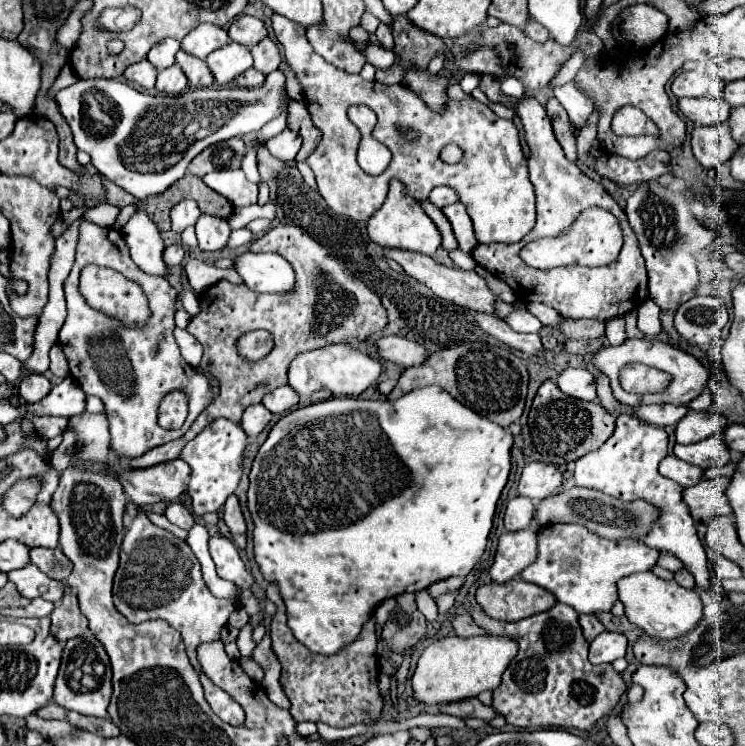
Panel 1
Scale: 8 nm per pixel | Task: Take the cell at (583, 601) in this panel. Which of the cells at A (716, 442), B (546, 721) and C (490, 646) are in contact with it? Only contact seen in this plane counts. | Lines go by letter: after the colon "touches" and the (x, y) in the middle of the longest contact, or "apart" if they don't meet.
A: apart
B: touches (569, 606)
C: apart

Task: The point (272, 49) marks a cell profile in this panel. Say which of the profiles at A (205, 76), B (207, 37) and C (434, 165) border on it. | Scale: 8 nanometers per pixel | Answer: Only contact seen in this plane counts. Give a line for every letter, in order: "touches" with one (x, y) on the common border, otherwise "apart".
A: apart
B: apart
C: touches (279, 46)

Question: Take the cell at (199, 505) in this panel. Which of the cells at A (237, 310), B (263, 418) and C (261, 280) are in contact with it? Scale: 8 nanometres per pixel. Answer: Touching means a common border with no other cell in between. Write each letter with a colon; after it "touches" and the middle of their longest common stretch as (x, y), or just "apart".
A: touches (204, 427)
B: touches (244, 431)
C: apart

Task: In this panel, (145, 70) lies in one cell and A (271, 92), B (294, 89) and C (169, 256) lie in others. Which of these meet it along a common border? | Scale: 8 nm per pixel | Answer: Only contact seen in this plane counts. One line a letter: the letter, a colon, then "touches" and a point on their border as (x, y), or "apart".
A: touches (131, 84)
B: apart
C: apart

